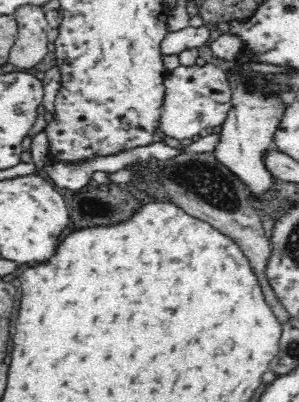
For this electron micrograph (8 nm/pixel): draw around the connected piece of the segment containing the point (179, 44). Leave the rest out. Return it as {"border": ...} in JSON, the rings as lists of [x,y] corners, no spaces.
{"border":[[[187,26],[178,31],[169,31],[160,42],[162,55],[178,55],[186,49],[202,47],[209,39],[210,30],[205,26]]]}

